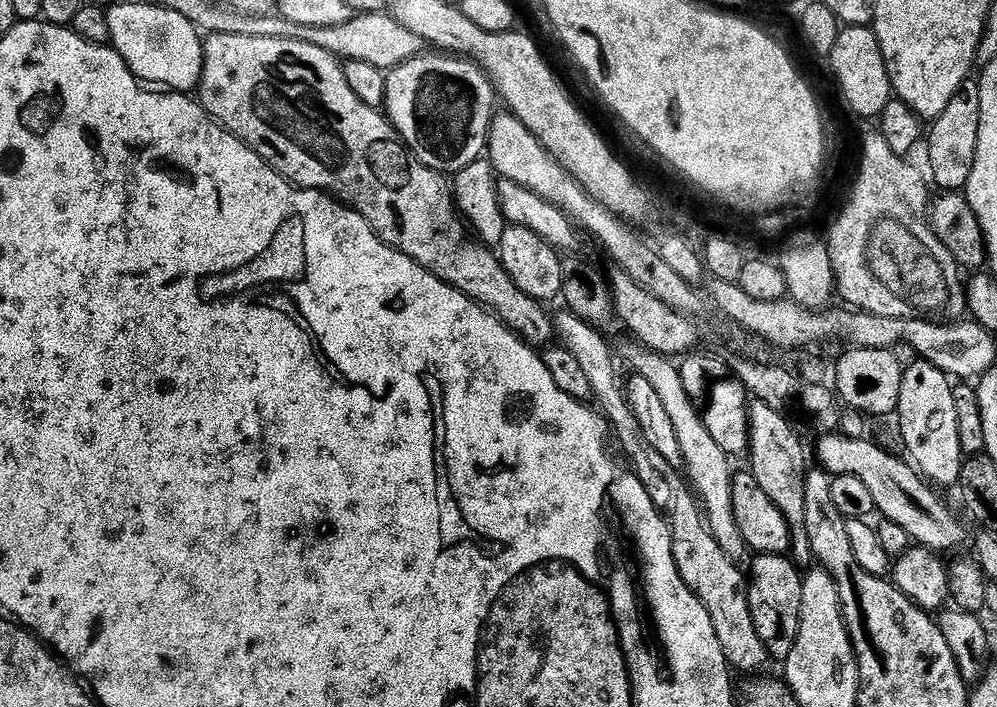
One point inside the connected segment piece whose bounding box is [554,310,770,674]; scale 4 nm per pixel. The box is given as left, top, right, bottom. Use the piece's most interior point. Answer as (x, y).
(713, 576)

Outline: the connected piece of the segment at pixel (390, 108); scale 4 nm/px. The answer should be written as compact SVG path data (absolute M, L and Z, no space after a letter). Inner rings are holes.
M421 54L387 73L386 115L396 127L396 133L401 140L408 145L409 152L424 168L433 168L435 172L445 174L455 174L485 155L490 143L492 118L498 111L498 97L491 80L471 60L445 58L440 54L428 55ZM435 72L448 72L452 80L440 80L440 76L436 76ZM460 76L468 76L468 84L472 84L472 88L468 88L468 94L465 97L461 96L464 88L460 88ZM447 84L452 84L452 98L449 97Z

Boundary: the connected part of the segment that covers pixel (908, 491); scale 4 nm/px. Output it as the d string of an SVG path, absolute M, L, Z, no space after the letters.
M840 432L825 433L819 440L816 454L820 462L819 467L833 477L852 476L857 477L862 482L866 482L866 490L870 490L872 495L872 507L880 516L892 523L897 523L906 530L917 545L931 548L937 554L945 554L951 548L960 548L964 544L964 528L960 525L960 520L931 492L929 481L920 475L919 471L907 459L899 460L892 452L887 452L884 448L879 448L872 440L862 440L860 438L850 438L840 435Z

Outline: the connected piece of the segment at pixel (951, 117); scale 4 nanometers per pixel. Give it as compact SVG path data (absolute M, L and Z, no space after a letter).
M966 82L958 90L958 94L954 94L954 98L950 98L950 106L946 106L946 110L942 110L942 114L937 120L931 125L930 131L926 136L926 148L928 144L928 164L932 167L932 174L930 172L931 179L934 181L936 179L936 184L940 190L964 190L967 189L968 179L970 178L970 170L974 166L974 158L976 157L976 147L978 146L978 126L980 125L980 85L976 82Z

